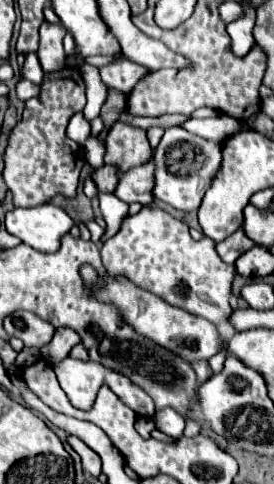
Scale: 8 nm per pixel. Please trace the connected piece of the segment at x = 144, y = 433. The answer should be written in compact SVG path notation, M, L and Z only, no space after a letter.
M139 416L135 423L135 429L143 438L151 437L151 431L155 429L152 418Z

